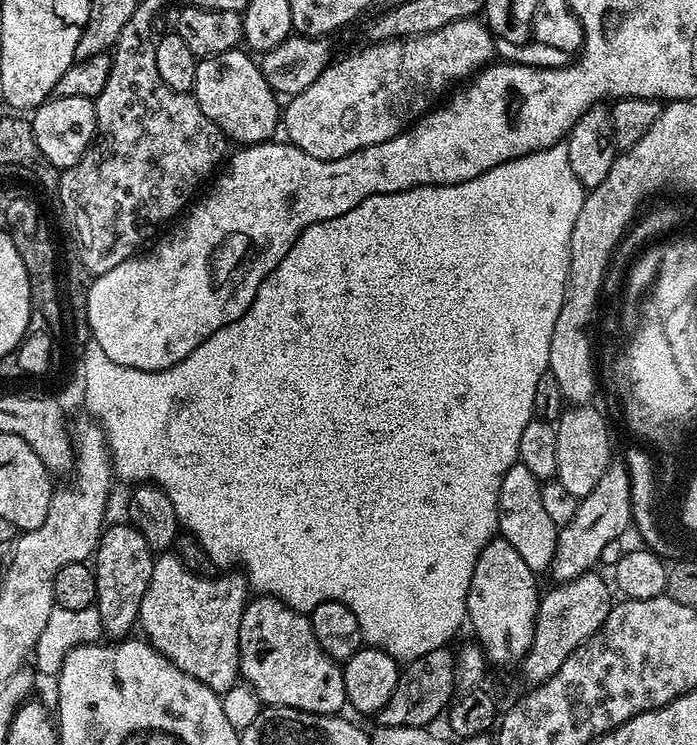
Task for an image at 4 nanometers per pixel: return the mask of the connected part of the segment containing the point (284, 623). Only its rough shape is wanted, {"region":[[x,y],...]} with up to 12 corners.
{"region":[[249,599],[240,674],[264,706],[346,704],[343,667],[311,619]]}

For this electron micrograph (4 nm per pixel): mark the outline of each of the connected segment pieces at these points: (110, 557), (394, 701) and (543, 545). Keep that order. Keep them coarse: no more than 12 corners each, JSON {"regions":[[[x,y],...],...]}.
{"regions":[[[131,523],[94,553],[103,635],[137,627],[154,553]],[[448,646],[407,661],[378,713],[386,726],[427,728],[457,688]],[[519,462],[500,477],[499,535],[537,574],[558,531],[541,481]]]}

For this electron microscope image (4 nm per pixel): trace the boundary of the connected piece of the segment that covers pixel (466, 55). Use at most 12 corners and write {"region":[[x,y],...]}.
{"region":[[455,20],[329,63],[282,108],[323,160],[411,128],[493,59]]}

